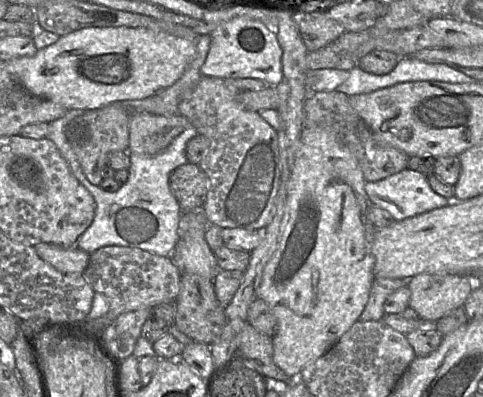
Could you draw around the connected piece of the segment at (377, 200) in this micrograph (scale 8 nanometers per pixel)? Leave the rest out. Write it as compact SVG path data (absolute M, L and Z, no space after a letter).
M410 168L376 182L366 182L365 191L372 205L387 210L396 221L402 221L433 209L449 205L449 199L437 194L429 185L427 177Z

